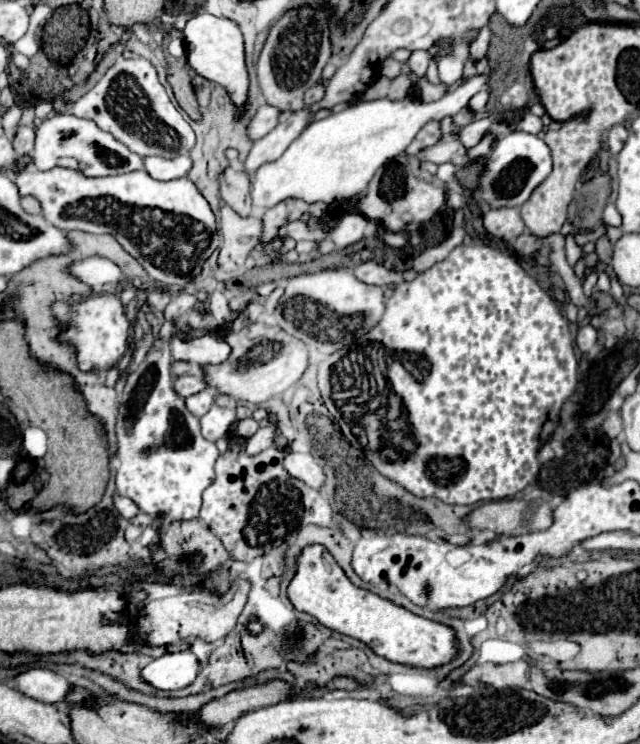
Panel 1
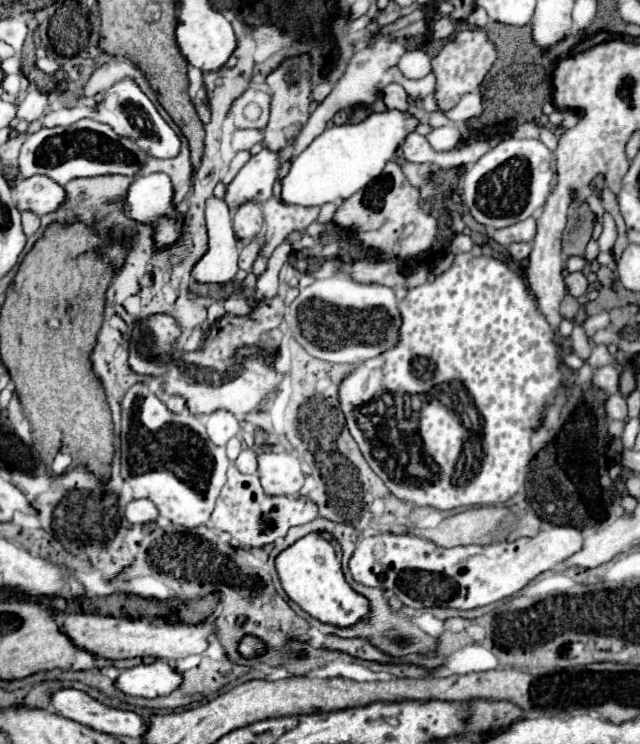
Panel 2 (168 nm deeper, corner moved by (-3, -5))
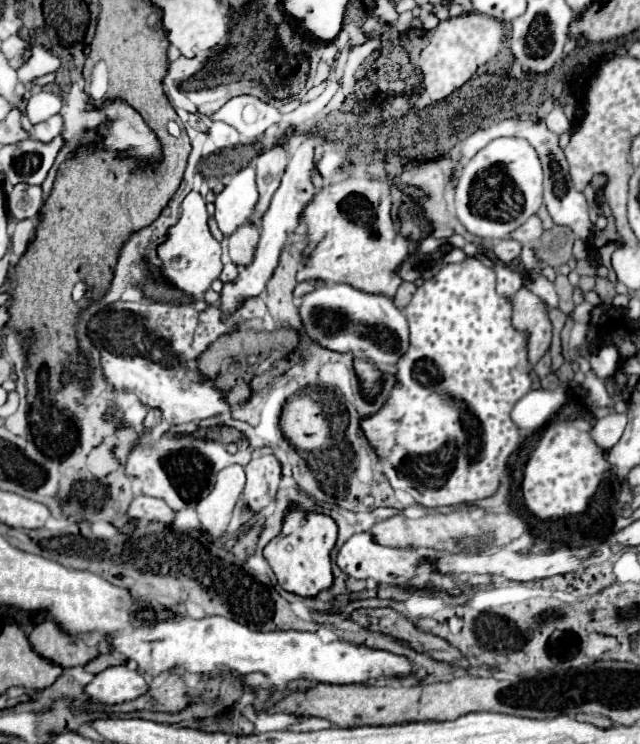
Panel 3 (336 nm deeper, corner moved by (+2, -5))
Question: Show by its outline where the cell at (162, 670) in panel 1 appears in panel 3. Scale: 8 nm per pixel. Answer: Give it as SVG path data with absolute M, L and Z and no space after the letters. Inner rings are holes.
M119 665L97 673L95 679L85 687L85 691L93 701L115 705L145 695L149 691L149 685L135 667Z

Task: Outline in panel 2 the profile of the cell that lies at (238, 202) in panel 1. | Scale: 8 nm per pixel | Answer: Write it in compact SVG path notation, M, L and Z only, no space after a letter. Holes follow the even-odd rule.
M244 203L236 213L234 213L234 233L242 241L256 239L262 233L262 209L256 203Z

